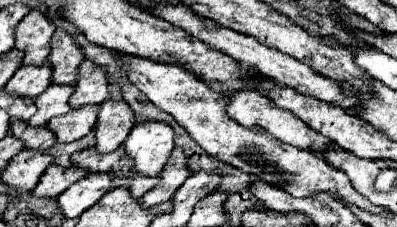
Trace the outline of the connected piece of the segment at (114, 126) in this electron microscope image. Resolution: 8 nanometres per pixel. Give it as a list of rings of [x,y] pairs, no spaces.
[[[123,95],[109,97],[99,107],[99,119],[95,125],[97,133],[97,151],[109,153],[115,151],[129,135],[135,125],[135,113],[123,99]]]

